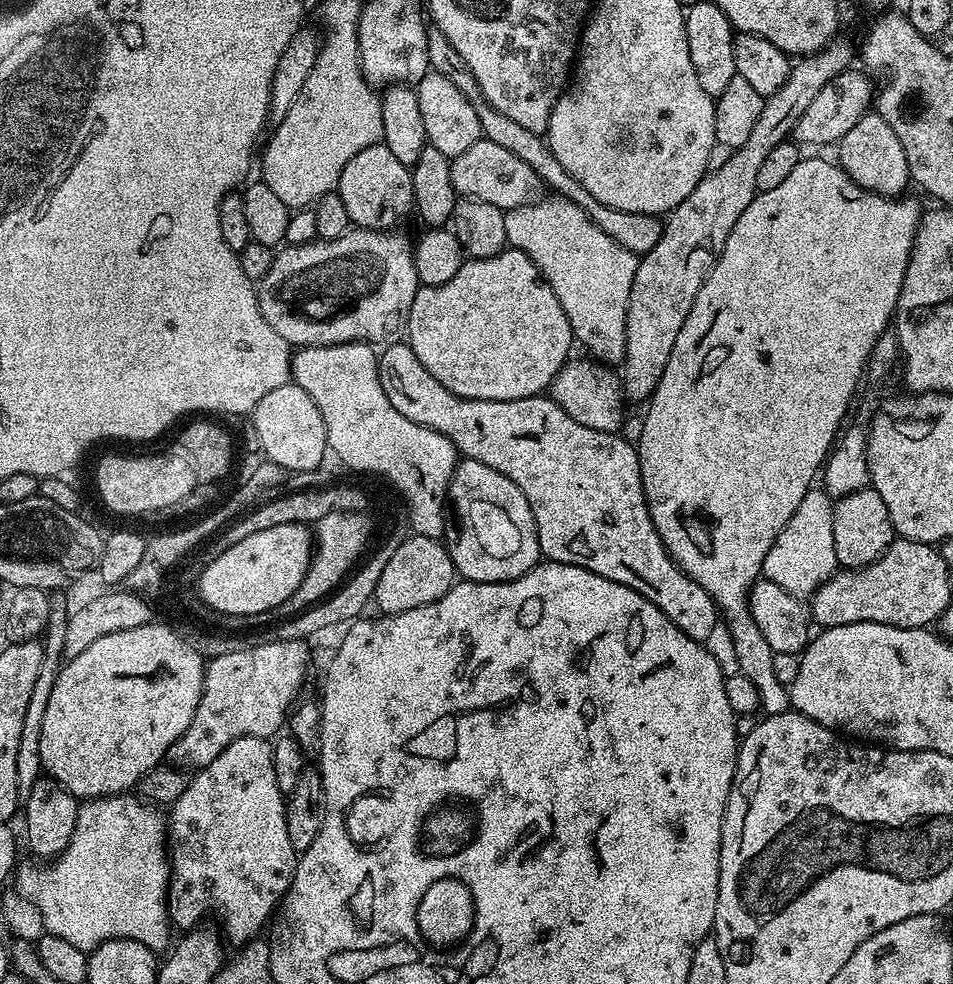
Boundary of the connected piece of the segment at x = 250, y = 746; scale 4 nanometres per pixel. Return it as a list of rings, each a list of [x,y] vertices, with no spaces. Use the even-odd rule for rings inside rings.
[[[247,736],[230,742],[230,746],[226,746],[226,750],[222,750],[222,754],[218,754],[218,758],[214,758],[214,762],[210,762],[210,766],[199,769],[189,779],[186,790],[182,790],[180,797],[170,805],[170,811],[166,816],[167,847],[170,849],[171,861],[171,884],[168,887],[167,906],[171,923],[177,929],[178,927],[180,927],[180,930],[194,928],[205,918],[211,917],[208,915],[213,912],[217,916],[213,917],[222,925],[223,935],[229,945],[243,946],[249,940],[257,939],[261,935],[260,927],[264,923],[265,927],[273,919],[274,913],[277,911],[278,905],[283,901],[284,895],[288,893],[288,888],[292,885],[292,879],[296,873],[298,854],[294,850],[294,846],[290,846],[290,834],[286,834],[285,807],[286,796],[279,792],[278,781],[275,778],[273,745],[265,738]]]

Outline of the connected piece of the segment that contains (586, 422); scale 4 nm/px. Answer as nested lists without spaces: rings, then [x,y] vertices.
[[[569,359],[564,369],[552,379],[551,399],[562,406],[562,410],[566,410],[574,422],[582,422],[582,426],[590,426],[590,430],[616,432],[624,420],[625,401],[622,399],[621,377],[617,373],[615,376],[611,367],[588,360]]]

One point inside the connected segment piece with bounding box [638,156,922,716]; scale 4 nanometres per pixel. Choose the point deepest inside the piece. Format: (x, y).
(763, 371)

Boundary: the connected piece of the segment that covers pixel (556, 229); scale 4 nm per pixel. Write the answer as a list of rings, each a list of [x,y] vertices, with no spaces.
[[[548,194],[545,200],[507,209],[504,221],[508,244],[529,256],[562,302],[573,337],[579,343],[581,340],[597,361],[619,365],[626,350],[626,310],[638,258],[626,246],[618,246],[610,234],[602,234],[565,196]]]

